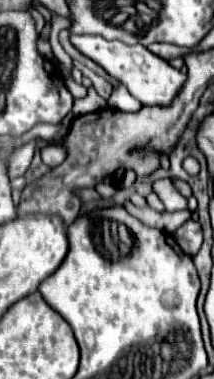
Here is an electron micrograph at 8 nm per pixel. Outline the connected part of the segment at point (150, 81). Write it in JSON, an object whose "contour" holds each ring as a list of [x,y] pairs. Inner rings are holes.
{"contour":[[[74,34],[70,40],[82,54],[98,62],[108,74],[126,84],[130,94],[134,94],[134,98],[138,98],[144,106],[170,106],[186,84],[186,74],[172,68],[168,60],[152,54],[142,44],[124,44],[120,40],[106,40],[102,36],[90,36],[90,34],[82,36]]]}

